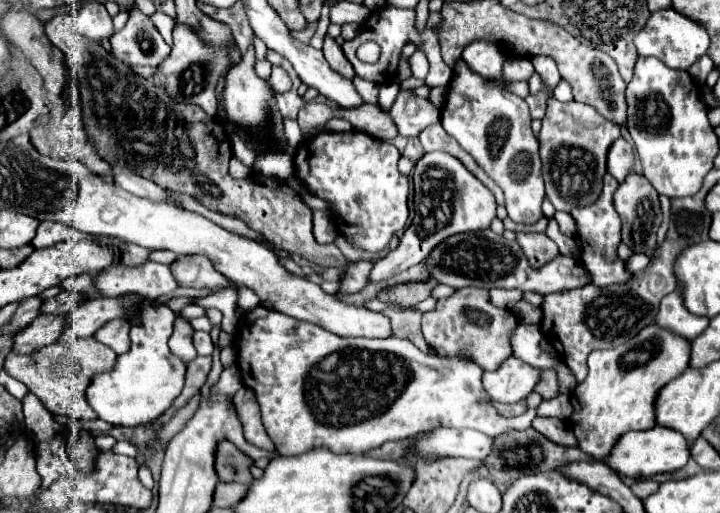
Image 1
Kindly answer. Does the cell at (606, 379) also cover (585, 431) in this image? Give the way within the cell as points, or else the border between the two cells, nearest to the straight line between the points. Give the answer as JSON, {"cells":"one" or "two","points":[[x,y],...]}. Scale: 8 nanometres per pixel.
{"cells":"one","points":[[592,406]]}

